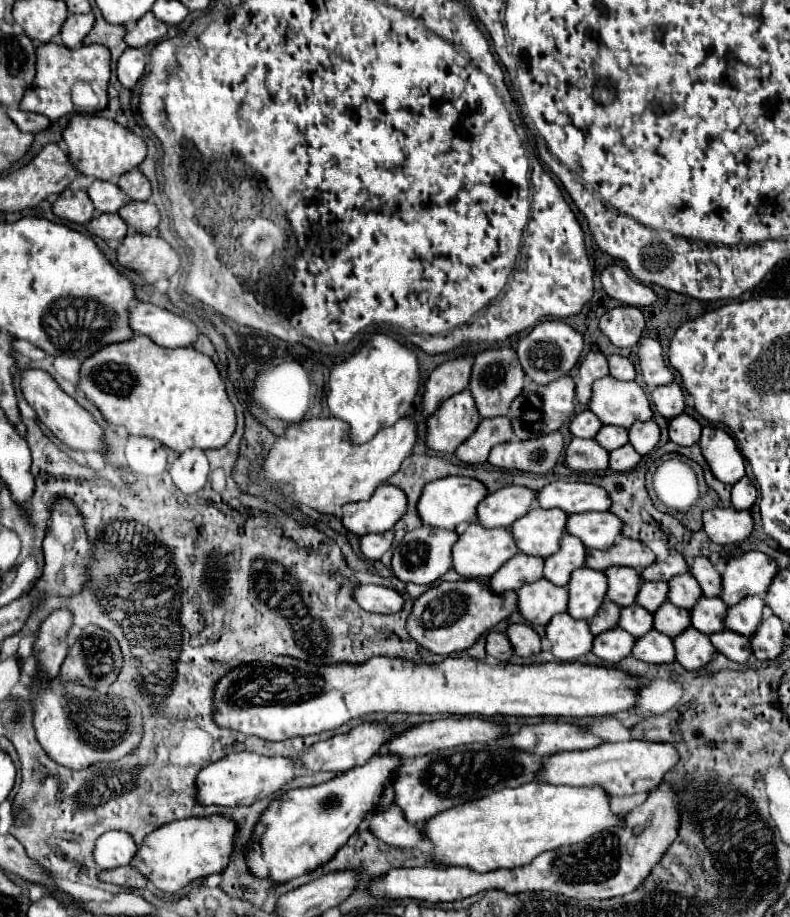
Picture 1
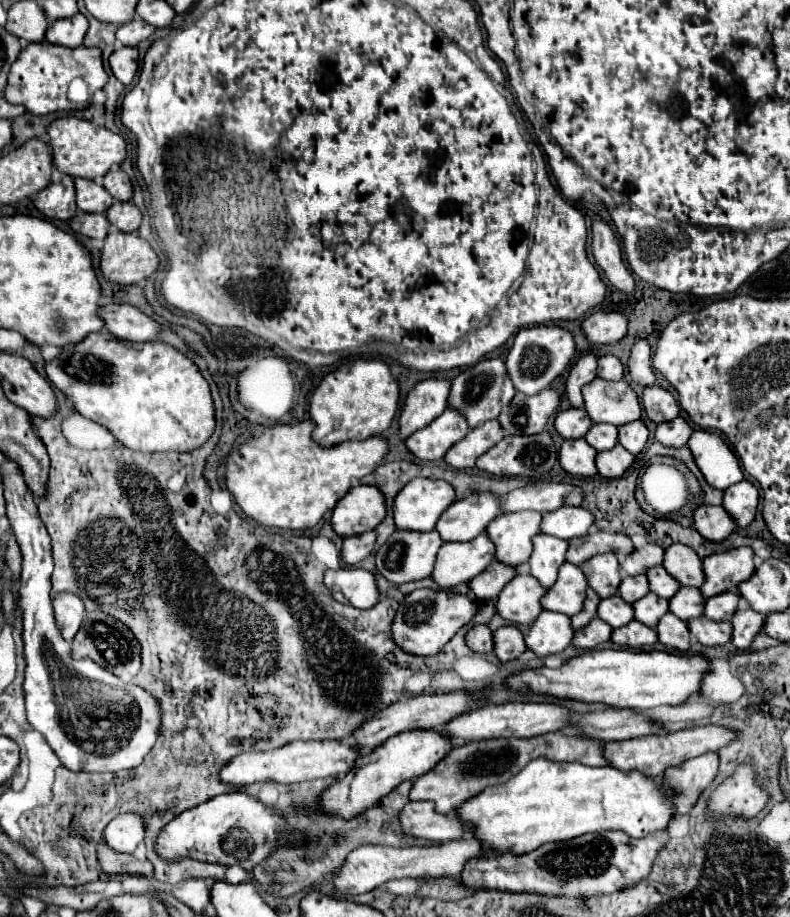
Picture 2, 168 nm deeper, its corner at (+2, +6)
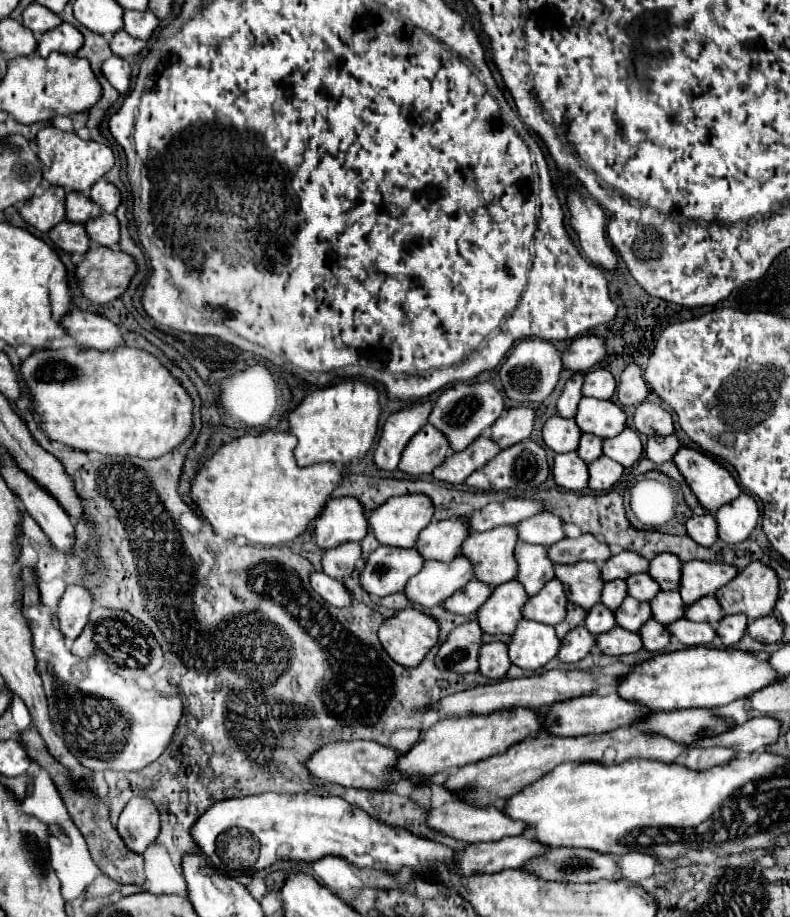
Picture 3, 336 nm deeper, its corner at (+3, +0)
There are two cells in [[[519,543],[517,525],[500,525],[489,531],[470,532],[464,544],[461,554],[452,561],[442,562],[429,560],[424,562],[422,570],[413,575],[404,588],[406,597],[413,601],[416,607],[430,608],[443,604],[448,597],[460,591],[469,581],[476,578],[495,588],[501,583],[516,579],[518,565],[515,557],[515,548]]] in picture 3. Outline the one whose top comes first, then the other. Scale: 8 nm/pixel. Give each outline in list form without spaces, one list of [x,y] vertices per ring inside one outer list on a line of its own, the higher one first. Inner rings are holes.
[[[500,525],[495,529],[489,529],[489,531],[470,532],[470,535],[462,544],[461,555],[471,559],[476,579],[495,588],[501,583],[517,578],[518,565],[515,557],[515,548],[518,543],[517,525]]]
[[[458,554],[449,562],[429,560],[410,578],[403,593],[416,607],[430,608],[443,604],[474,578],[474,566],[467,556]]]

